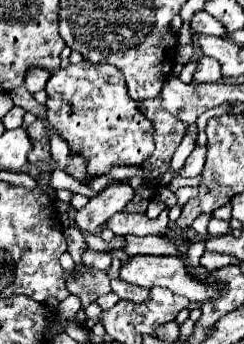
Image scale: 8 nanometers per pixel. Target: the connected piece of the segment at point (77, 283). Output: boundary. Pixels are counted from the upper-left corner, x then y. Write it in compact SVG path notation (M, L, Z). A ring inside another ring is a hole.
M75 265L73 275L65 273L65 283L69 287L69 293L77 295L81 299L84 309L87 308L89 303L97 301L99 295L111 291L107 273L91 269L91 267L85 267L85 265Z

